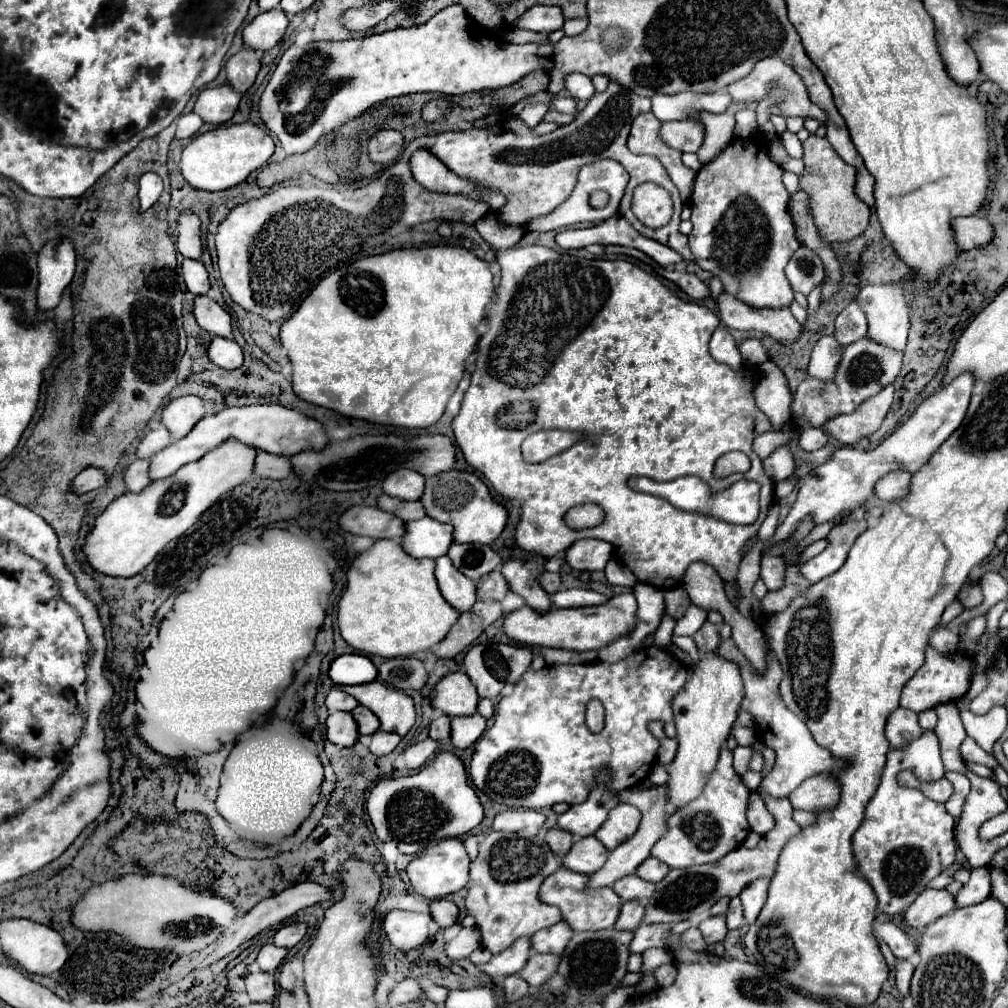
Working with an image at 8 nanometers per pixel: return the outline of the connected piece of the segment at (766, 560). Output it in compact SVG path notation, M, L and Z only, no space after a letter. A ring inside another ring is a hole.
M768 547L762 551L762 571L760 571L760 577L764 579L766 587L770 591L774 589L780 589L784 585L784 569L786 565L782 563L780 557L774 557L774 555L768 555Z

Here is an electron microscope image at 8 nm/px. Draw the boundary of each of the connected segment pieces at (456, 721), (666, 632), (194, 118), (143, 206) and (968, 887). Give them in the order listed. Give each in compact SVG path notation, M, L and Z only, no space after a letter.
M480 713L470 717L454 717L452 719L452 743L458 749L470 747L486 729L486 719Z
M664 614L660 625L653 633L653 644L659 648L667 648L668 646L670 646L675 624L676 620L674 618Z
M188 113L188 115L182 115L178 119L178 129L176 129L176 139L188 139L192 135L198 133L198 129L202 127L202 119L194 113Z
M146 173L140 177L140 213L150 209L162 193L162 179L156 173Z
M978 867L978 869L972 869L970 881L956 895L956 907L976 905L986 897L990 897L990 871L988 867Z

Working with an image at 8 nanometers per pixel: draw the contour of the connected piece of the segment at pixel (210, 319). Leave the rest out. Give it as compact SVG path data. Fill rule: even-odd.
M196 295L194 297L194 317L198 325L208 331L212 337L226 337L232 339L232 319L230 313L224 311L214 299L208 295Z

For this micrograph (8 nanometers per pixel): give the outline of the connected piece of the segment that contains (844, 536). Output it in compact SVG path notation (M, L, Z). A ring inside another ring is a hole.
M852 519L846 525L834 527L828 535L828 547L814 559L810 559L808 563L802 565L802 573L810 583L816 583L832 573L836 573L836 569L846 561L846 555L852 547L852 543L856 541L856 537L866 529L866 521L864 519Z

